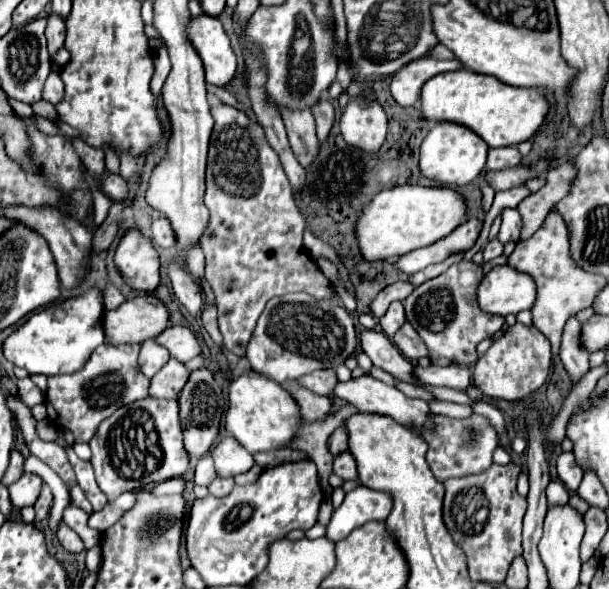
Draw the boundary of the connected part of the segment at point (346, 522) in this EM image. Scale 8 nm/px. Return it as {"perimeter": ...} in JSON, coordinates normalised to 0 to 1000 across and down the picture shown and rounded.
{"perimeter":[[[586,823],[576,837],[567,840],[567,851],[550,864],[544,888],[537,891],[537,912],[557,919],[570,912],[580,898],[606,888],[635,881],[645,864],[642,840],[632,834],[612,834],[599,823]]]}

